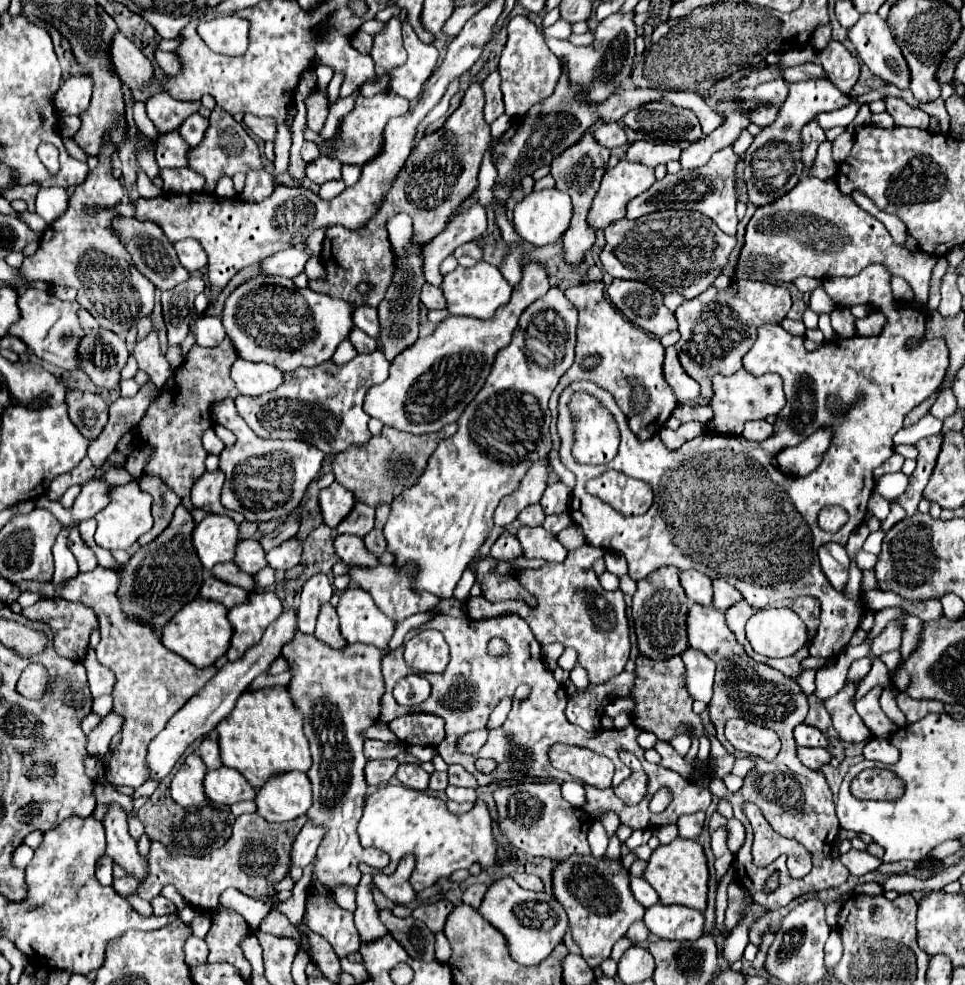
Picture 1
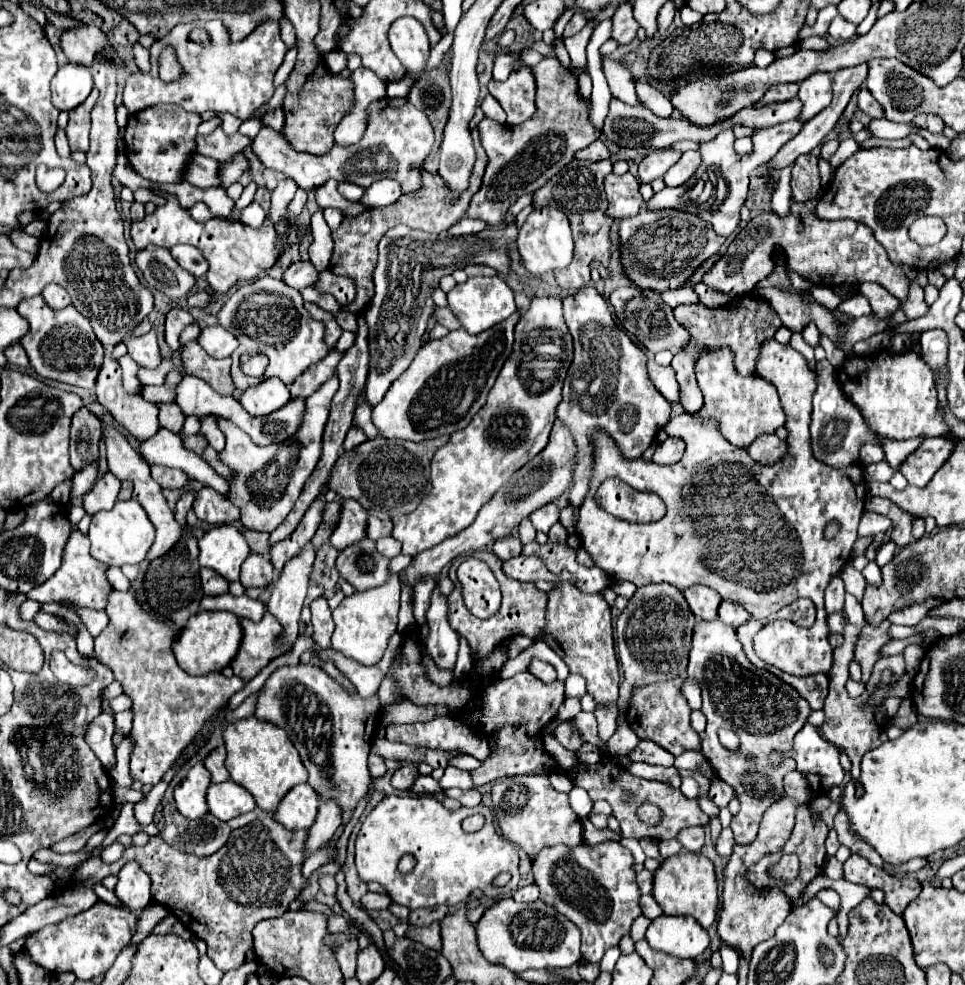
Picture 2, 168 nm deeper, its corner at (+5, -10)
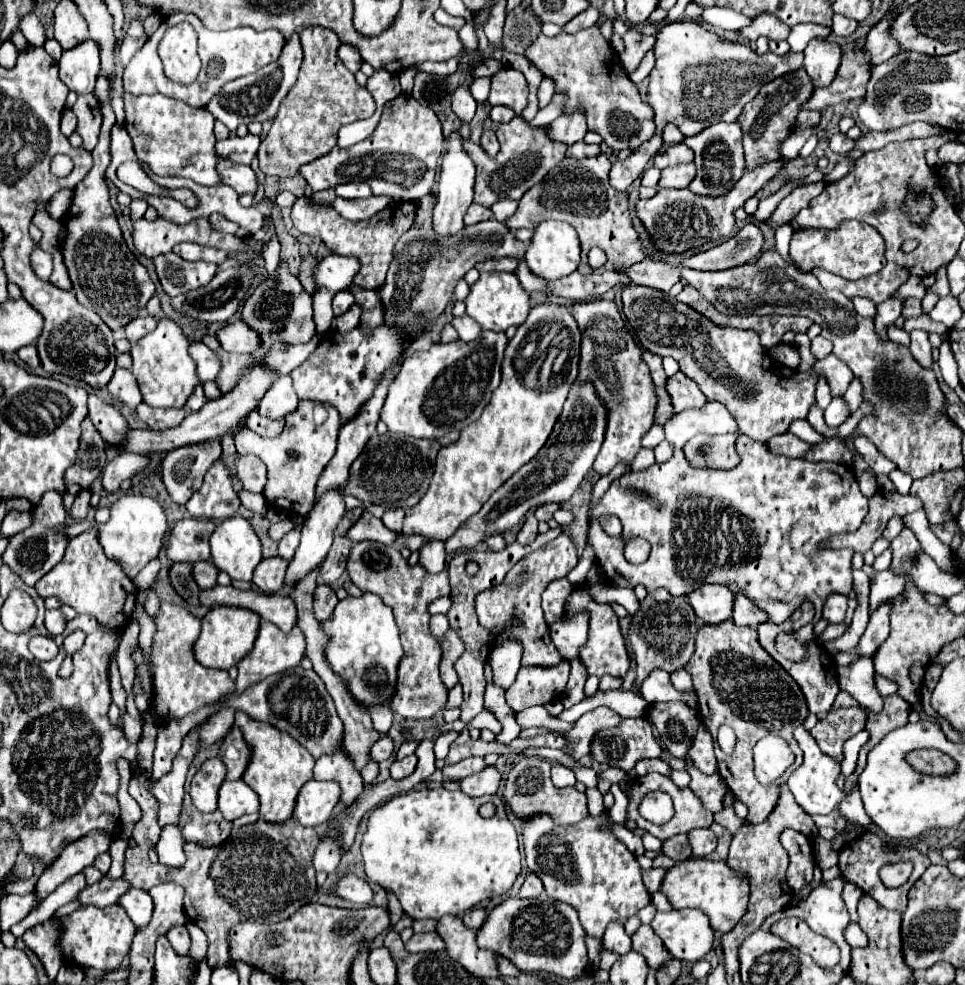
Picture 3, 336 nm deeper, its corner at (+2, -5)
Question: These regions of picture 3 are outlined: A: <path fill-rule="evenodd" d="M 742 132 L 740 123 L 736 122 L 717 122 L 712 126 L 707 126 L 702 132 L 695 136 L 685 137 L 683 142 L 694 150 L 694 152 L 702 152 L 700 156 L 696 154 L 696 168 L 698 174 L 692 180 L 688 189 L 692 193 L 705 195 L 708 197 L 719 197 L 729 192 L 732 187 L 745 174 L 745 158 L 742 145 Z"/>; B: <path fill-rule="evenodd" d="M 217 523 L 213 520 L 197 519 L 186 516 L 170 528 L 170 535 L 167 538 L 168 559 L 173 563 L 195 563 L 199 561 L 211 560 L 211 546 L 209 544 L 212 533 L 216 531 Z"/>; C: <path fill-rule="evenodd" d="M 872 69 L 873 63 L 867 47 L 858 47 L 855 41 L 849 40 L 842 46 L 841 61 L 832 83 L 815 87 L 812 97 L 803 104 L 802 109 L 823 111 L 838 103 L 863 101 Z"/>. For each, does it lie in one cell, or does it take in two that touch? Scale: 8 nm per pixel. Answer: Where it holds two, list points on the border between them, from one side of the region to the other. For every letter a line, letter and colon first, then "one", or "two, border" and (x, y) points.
A: one
B: one
C: one

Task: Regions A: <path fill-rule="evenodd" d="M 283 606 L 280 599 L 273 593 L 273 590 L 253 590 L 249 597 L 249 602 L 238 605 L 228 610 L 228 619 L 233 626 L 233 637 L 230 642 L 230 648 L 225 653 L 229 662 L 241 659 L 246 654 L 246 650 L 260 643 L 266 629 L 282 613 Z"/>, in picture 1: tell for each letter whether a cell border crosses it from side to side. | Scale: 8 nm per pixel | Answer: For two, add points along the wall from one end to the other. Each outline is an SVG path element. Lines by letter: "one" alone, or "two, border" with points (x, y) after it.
A: one

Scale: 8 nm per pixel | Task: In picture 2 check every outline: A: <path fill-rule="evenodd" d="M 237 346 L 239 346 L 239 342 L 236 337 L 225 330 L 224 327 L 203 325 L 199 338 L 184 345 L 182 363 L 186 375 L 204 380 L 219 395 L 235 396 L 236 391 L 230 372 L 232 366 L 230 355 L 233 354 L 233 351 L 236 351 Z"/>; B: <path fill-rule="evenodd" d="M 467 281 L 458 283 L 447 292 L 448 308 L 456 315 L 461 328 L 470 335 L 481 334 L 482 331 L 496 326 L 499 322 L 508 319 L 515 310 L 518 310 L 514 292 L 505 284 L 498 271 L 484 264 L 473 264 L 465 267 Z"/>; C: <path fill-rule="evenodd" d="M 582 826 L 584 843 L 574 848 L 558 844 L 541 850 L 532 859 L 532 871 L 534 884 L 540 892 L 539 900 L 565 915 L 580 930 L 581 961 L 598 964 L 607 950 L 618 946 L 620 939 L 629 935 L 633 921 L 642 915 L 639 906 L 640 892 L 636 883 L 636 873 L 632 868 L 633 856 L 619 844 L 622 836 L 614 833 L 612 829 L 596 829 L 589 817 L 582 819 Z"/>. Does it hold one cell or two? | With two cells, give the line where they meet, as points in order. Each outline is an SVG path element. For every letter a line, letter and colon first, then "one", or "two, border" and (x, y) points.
A: two, border (196, 340), (208, 354), (215, 358), (229, 357)
B: two, border (497, 274), (489, 276), (477, 275), (468, 278)
C: two, border (584, 842), (595, 844), (610, 839), (618, 842)

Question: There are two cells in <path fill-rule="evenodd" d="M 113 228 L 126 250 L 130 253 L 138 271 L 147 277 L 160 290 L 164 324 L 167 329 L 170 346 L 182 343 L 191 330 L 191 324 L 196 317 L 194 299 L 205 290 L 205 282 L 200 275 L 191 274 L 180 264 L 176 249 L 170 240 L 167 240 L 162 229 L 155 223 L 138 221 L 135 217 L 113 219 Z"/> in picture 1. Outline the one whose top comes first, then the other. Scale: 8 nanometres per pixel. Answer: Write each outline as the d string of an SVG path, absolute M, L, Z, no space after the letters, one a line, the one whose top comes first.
M119 216L113 219L113 228L130 253L138 271L147 277L157 290L163 292L174 289L191 277L191 273L180 264L174 245L155 223L138 221L135 217Z
M191 274L187 281L176 288L161 293L163 319L170 346L182 343L191 330L191 324L197 318L194 299L204 292L204 287L205 282L200 275Z

